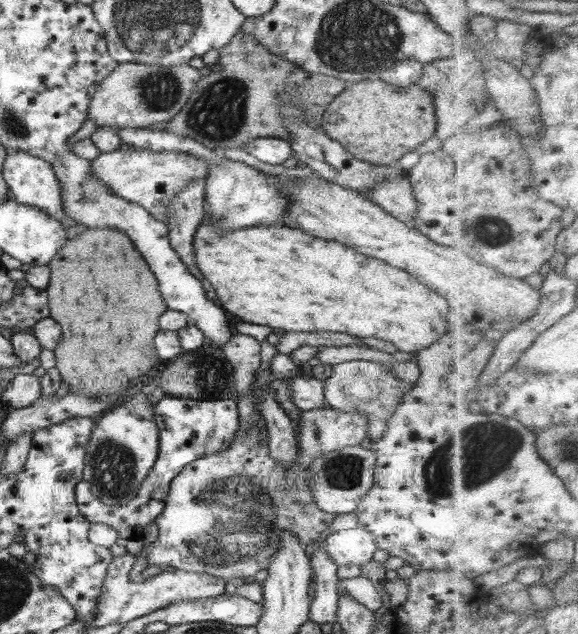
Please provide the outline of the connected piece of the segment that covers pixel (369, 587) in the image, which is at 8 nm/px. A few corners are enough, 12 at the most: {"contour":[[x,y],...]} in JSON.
{"contour":[[362,575],[338,580],[338,595],[373,613],[384,606],[377,582]]}

